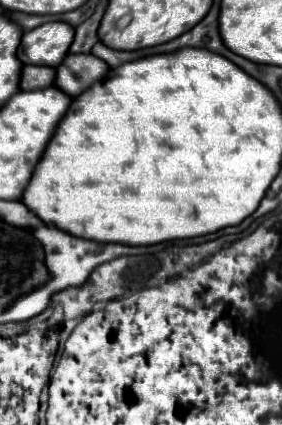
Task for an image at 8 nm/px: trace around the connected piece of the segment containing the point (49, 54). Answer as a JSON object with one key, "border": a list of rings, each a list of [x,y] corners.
{"border":[[[45,23],[23,35],[17,57],[29,65],[57,67],[67,55],[75,39],[75,29],[69,23]]]}

